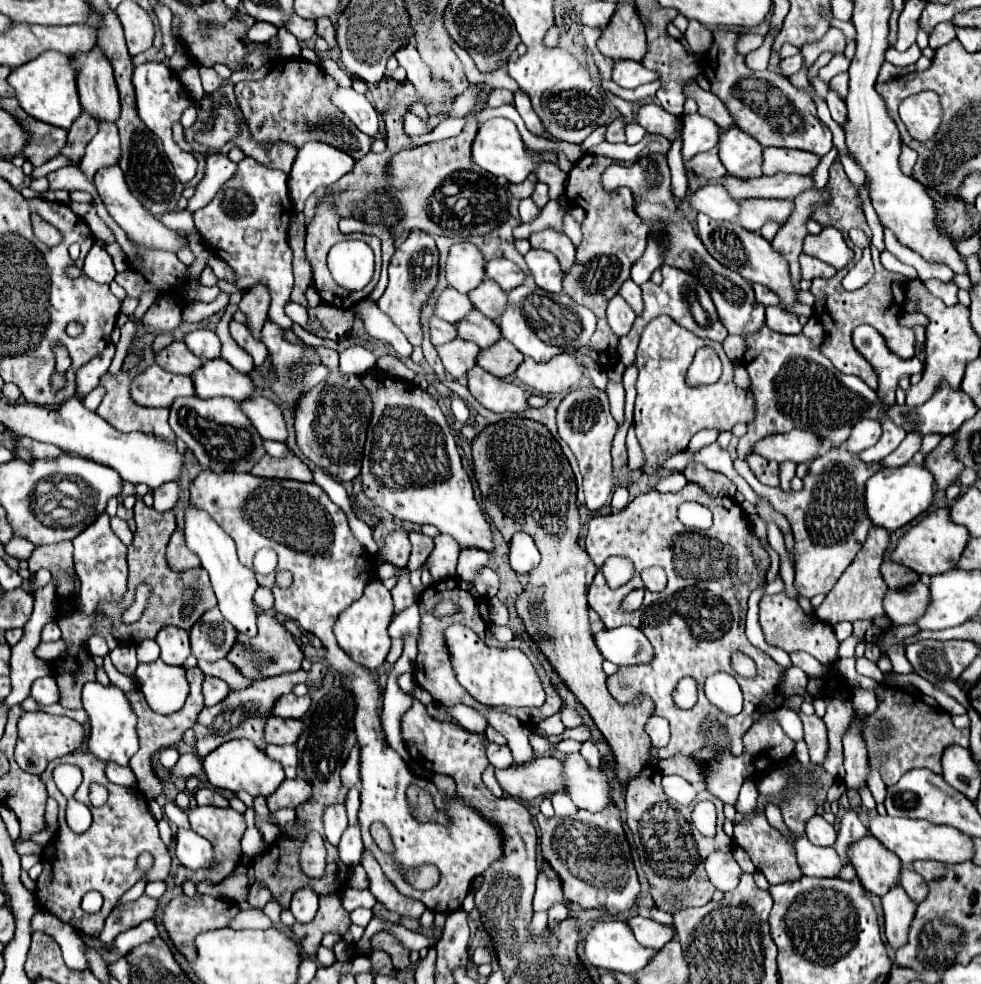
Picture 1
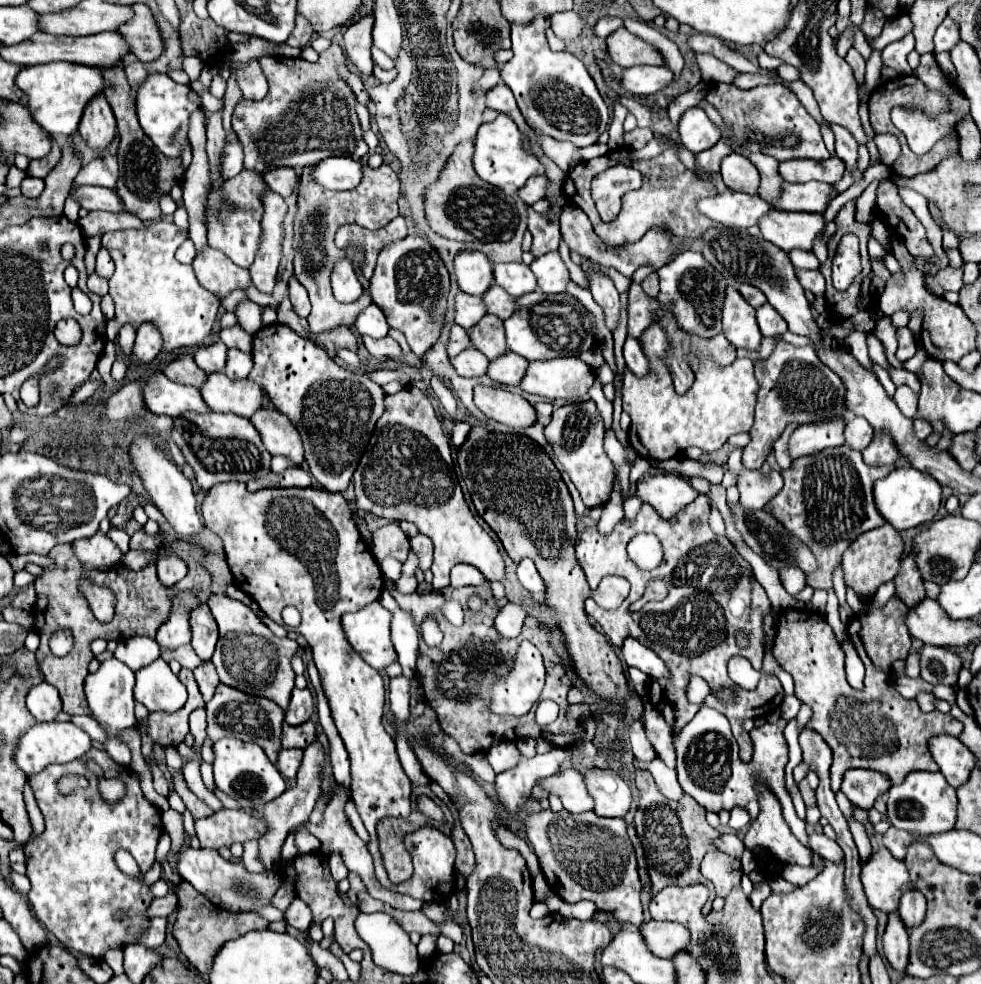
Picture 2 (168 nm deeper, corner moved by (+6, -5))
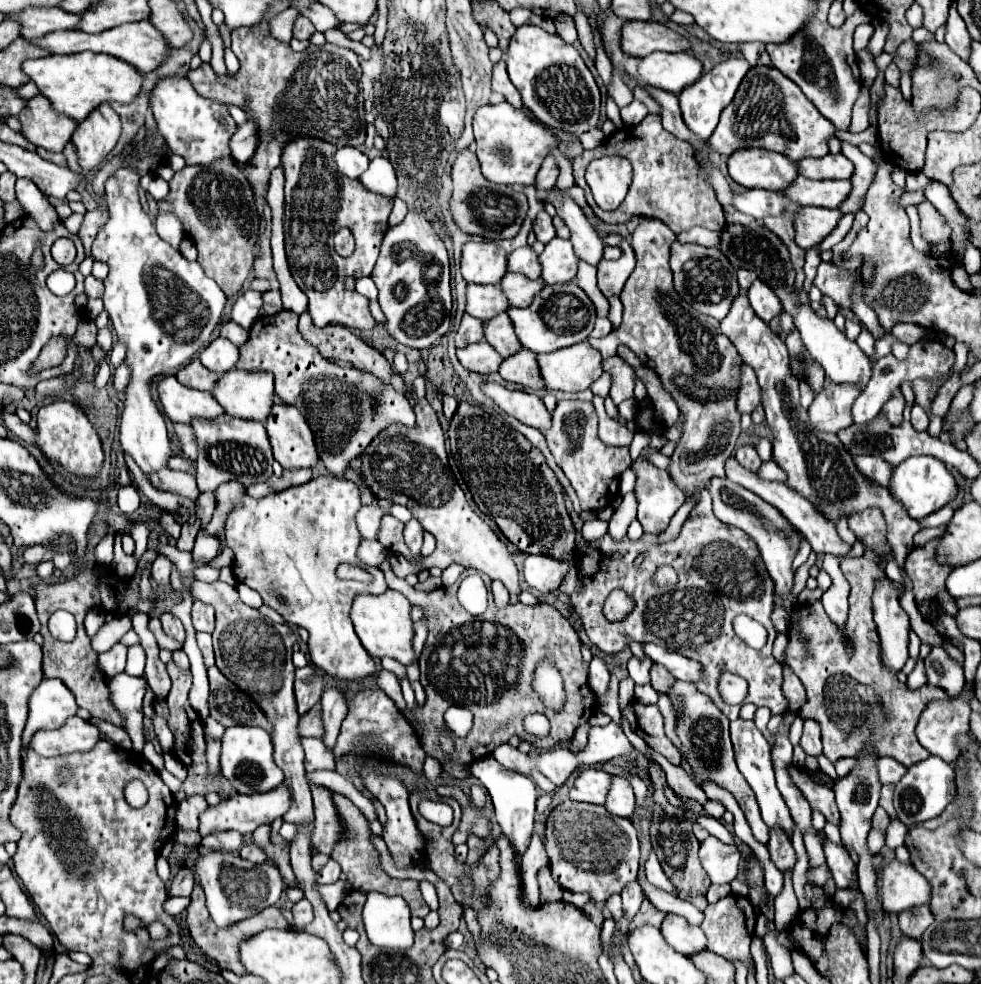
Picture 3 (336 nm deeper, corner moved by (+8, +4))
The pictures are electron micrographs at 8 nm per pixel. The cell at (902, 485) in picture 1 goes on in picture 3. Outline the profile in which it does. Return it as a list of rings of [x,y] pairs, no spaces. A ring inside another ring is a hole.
[[[914,456],[894,468],[890,492],[906,506],[908,514],[918,520],[950,504],[958,496],[958,484],[942,460],[934,456]]]

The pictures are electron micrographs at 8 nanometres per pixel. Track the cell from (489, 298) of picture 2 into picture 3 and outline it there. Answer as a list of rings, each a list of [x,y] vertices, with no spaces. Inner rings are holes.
[[[508,272],[506,278],[500,282],[506,298],[510,300],[512,306],[518,306],[518,308],[526,308],[530,306],[530,302],[534,300],[534,296],[546,286],[542,282],[542,278],[538,280],[530,280],[526,278],[524,274],[514,274],[514,272]]]

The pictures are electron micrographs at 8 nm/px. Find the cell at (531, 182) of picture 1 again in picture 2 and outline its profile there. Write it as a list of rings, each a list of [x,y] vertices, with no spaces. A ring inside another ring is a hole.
[[[538,175],[538,177],[530,177],[526,181],[526,185],[518,191],[520,199],[526,203],[526,205],[532,205],[540,199],[544,199],[544,191],[546,191],[546,183],[548,183],[548,177],[546,175]]]

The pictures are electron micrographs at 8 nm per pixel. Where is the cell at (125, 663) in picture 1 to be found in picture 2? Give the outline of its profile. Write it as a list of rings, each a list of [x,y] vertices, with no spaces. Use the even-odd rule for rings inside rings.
[[[110,657],[110,659],[102,661],[100,669],[96,673],[88,675],[86,683],[84,683],[84,693],[86,693],[86,699],[88,699],[88,709],[90,709],[92,717],[100,723],[100,727],[106,731],[106,737],[108,737],[104,741],[104,751],[108,753],[108,757],[112,761],[116,761],[122,767],[130,765],[130,749],[120,739],[120,733],[126,727],[134,727],[136,725],[132,689],[134,689],[134,671],[130,667],[126,667],[122,661],[118,661],[116,657]]]

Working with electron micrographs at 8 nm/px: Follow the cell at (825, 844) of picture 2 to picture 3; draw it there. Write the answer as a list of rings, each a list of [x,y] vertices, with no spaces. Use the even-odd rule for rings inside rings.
[[[826,840],[824,854],[826,854],[826,864],[832,870],[836,886],[842,890],[850,888],[856,880],[856,864],[850,860],[850,854],[844,850],[844,846],[836,846],[830,840]]]

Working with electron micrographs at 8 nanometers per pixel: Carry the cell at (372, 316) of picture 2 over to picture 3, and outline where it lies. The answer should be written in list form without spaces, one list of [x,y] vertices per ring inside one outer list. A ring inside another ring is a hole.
[[[370,276],[356,278],[356,292],[362,292],[368,300],[376,300],[376,298],[378,298],[376,286],[374,286],[374,282],[372,282],[372,278],[370,278]]]

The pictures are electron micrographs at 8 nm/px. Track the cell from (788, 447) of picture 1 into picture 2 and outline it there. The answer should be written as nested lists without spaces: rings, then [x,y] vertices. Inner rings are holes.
[[[830,419],[828,423],[800,425],[788,441],[788,453],[792,459],[818,453],[826,447],[844,445],[844,421]]]

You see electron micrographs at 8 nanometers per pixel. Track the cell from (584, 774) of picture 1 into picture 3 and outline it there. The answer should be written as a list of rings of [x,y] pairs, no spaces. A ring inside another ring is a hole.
[[[620,776],[614,778],[614,786],[606,800],[606,810],[622,818],[632,818],[636,810],[636,800],[634,800],[632,784],[626,778],[620,778]]]

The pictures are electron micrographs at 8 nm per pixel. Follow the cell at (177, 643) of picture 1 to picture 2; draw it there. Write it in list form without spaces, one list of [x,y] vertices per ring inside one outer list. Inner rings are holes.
[[[192,591],[180,593],[174,599],[174,611],[170,615],[170,619],[160,625],[156,641],[160,647],[164,649],[178,649],[182,645],[190,643],[190,627],[188,627],[188,607],[196,607],[196,595],[192,595]]]

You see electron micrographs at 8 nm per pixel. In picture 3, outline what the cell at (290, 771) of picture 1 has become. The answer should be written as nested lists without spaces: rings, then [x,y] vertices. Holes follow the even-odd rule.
[[[302,738],[302,746],[304,746],[304,752],[306,752],[306,760],[304,760],[306,772],[334,770],[334,766],[336,766],[334,754],[324,746],[322,740],[318,740],[318,738]]]

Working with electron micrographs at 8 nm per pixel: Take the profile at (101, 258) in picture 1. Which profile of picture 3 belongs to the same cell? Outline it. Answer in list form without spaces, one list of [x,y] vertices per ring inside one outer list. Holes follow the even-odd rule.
[[[88,276],[86,278],[86,290],[84,290],[84,294],[88,298],[102,298],[102,294],[104,294],[104,282],[96,280],[94,276]]]

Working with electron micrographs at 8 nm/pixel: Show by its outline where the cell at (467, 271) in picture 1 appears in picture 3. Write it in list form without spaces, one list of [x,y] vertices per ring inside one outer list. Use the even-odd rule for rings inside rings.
[[[468,242],[462,250],[462,276],[474,284],[500,284],[506,266],[506,250],[496,242]]]

